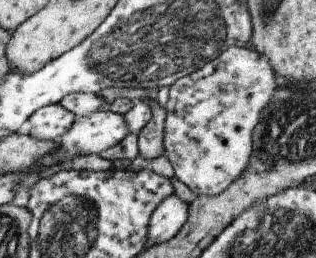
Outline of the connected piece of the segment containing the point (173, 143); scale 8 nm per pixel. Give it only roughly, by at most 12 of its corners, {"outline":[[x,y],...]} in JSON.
{"outline":[[230,46],[169,87],[164,156],[195,196],[241,177],[278,86]]}

